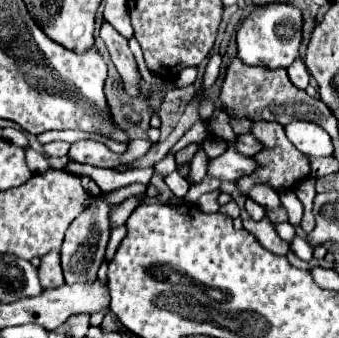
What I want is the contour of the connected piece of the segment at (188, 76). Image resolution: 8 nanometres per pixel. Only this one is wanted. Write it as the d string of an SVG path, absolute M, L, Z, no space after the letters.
M187 67L187 69L183 69L183 73L179 73L179 77L177 77L175 83L177 83L177 87L191 85L191 83L195 83L197 75L199 75L199 69L197 67Z

